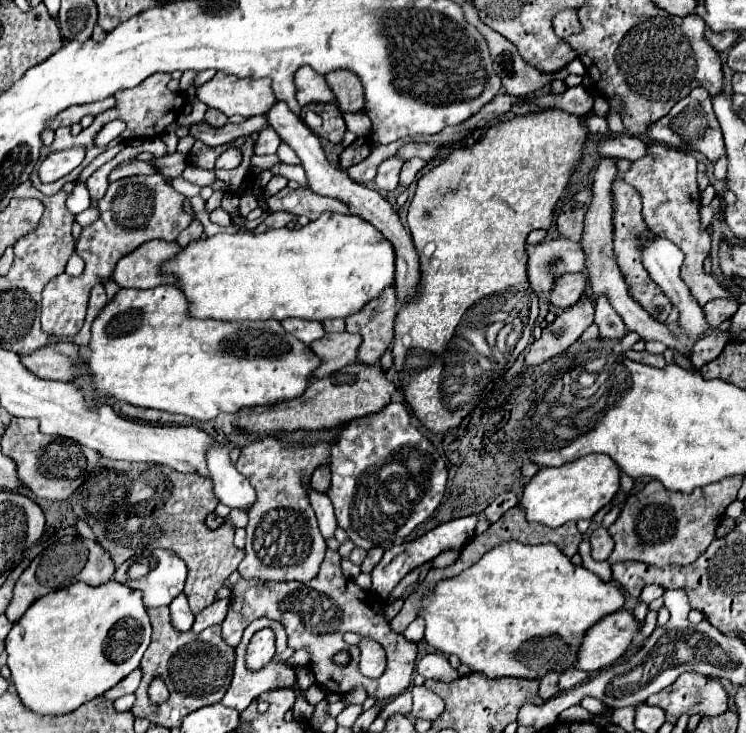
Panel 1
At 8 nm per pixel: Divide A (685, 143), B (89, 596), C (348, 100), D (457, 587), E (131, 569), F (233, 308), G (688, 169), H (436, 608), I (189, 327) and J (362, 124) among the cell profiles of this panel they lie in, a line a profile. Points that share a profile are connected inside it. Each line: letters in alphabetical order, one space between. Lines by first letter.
A
B
C
D H
E
F
G
I
J

